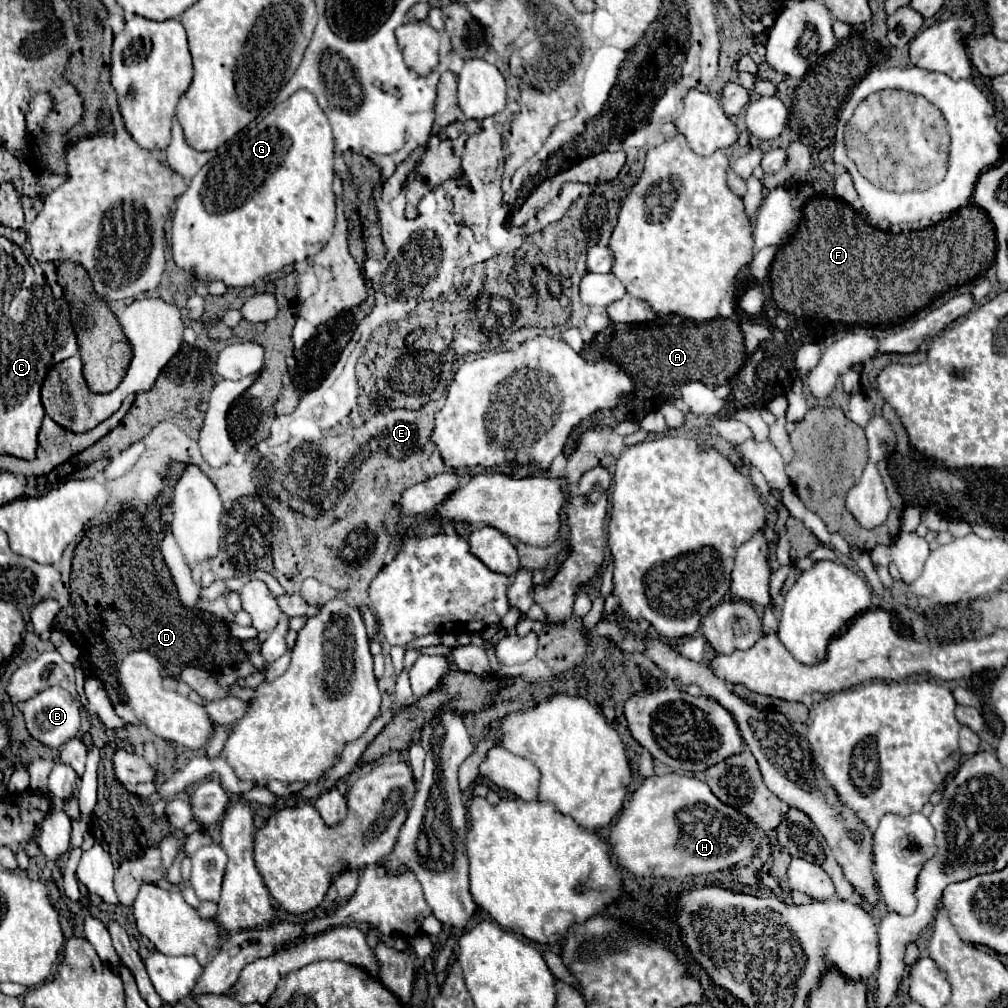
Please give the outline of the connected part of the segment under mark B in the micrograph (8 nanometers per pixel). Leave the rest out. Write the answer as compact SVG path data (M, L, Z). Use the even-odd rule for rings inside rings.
M52 687L24 703L28 733L48 745L62 747L80 729L80 707L66 689Z

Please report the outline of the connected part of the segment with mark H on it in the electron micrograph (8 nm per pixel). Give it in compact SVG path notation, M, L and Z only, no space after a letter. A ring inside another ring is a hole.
M654 775L624 803L610 831L616 863L636 877L688 877L728 869L752 855L756 825L724 805L704 781L686 775Z

